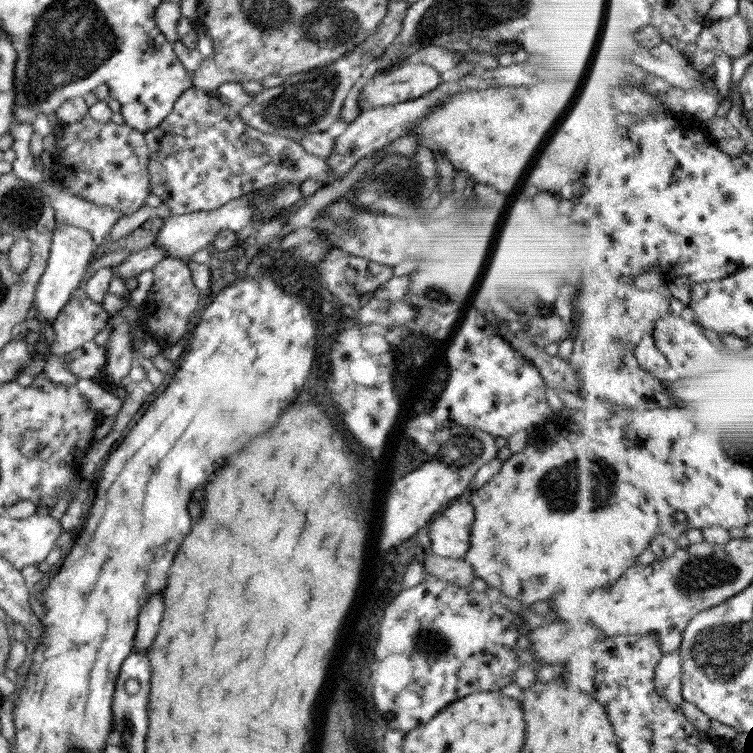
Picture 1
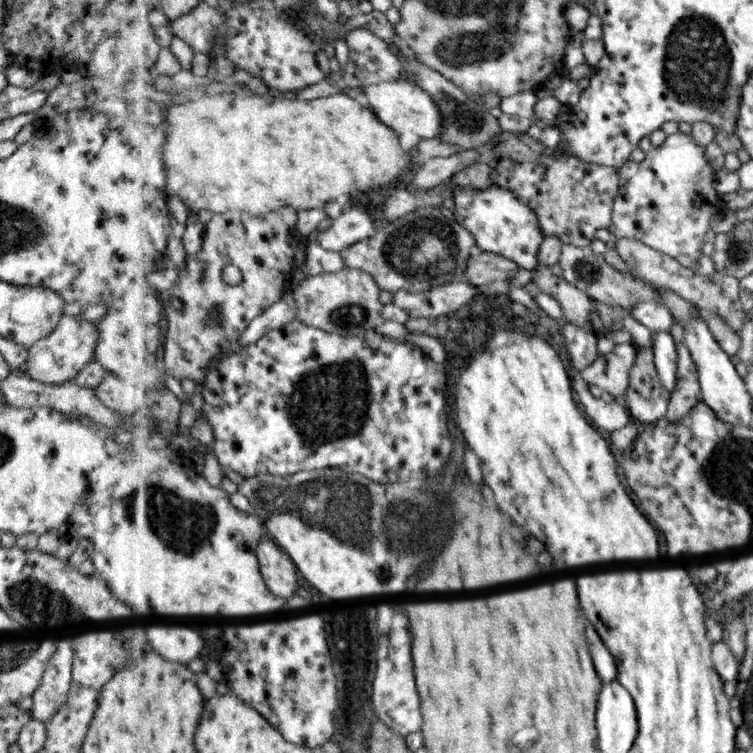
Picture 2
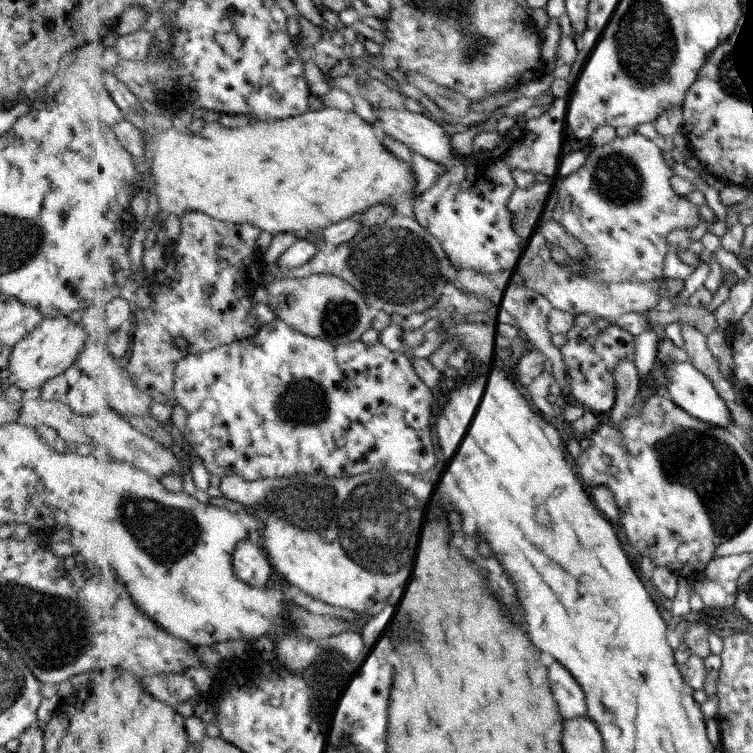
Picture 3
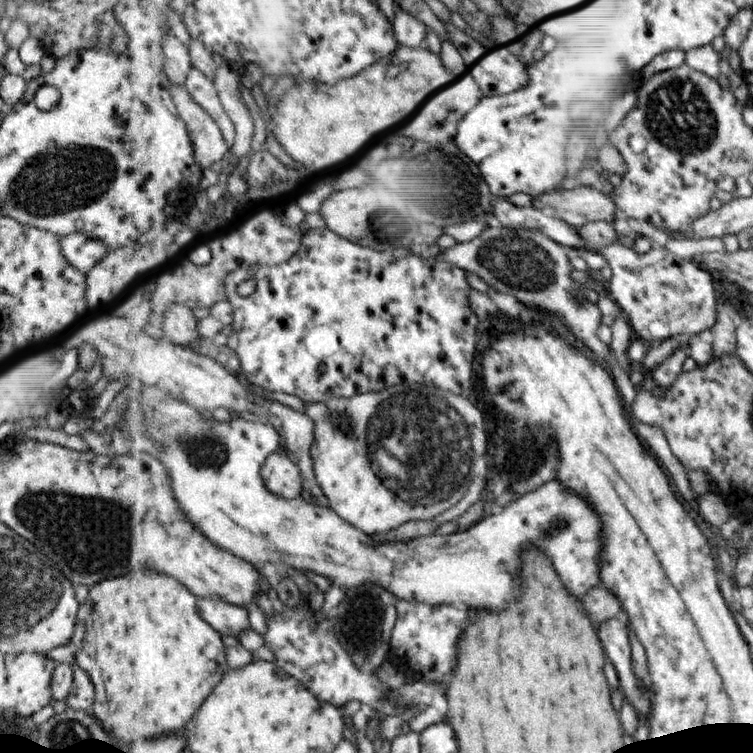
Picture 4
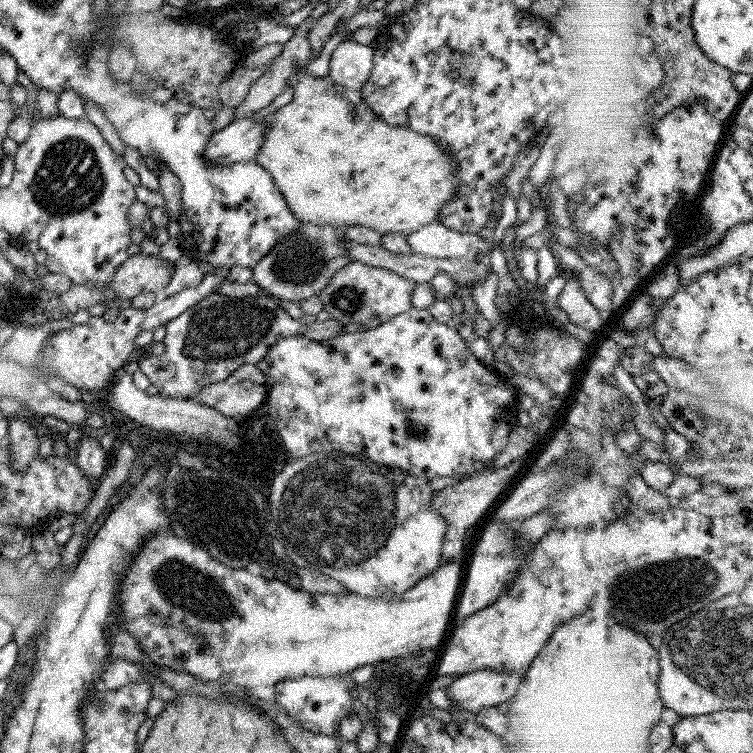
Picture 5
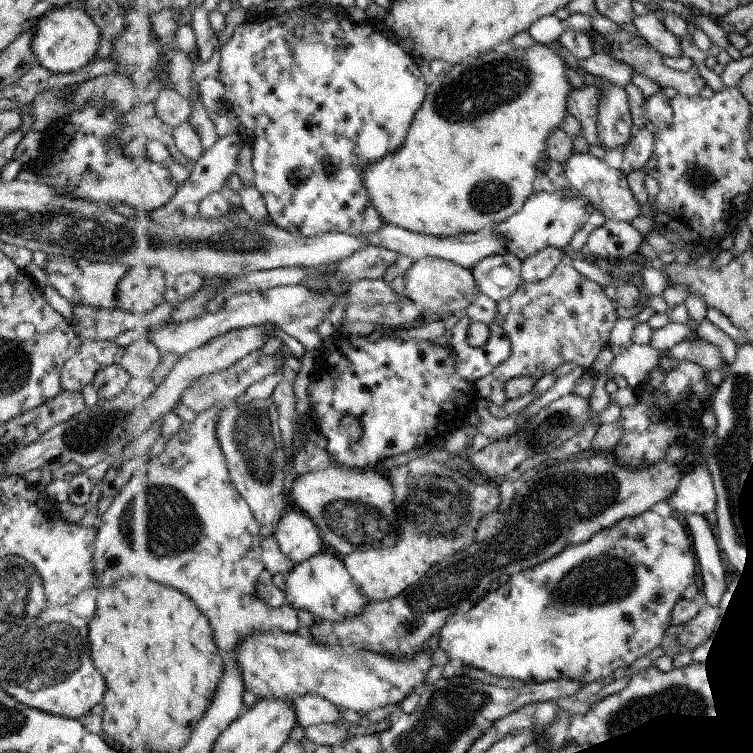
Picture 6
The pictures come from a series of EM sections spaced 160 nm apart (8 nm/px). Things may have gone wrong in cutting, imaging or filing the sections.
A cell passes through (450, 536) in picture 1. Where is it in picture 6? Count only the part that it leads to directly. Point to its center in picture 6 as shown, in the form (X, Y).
(300, 539)

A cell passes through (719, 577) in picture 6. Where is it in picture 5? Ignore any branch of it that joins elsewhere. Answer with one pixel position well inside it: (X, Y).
(89, 457)

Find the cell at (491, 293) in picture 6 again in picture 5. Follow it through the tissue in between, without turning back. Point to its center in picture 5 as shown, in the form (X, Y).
(295, 268)

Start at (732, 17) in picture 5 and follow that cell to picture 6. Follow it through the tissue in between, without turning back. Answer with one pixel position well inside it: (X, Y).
(64, 39)

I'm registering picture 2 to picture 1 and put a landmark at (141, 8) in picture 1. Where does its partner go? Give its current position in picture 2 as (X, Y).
(624, 40)

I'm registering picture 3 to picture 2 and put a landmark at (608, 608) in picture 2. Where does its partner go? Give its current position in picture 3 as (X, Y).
(564, 636)

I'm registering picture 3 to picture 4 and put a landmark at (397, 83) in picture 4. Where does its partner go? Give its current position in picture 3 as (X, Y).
(341, 141)

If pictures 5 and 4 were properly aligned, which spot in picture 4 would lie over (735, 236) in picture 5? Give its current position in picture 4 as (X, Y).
(16, 197)

